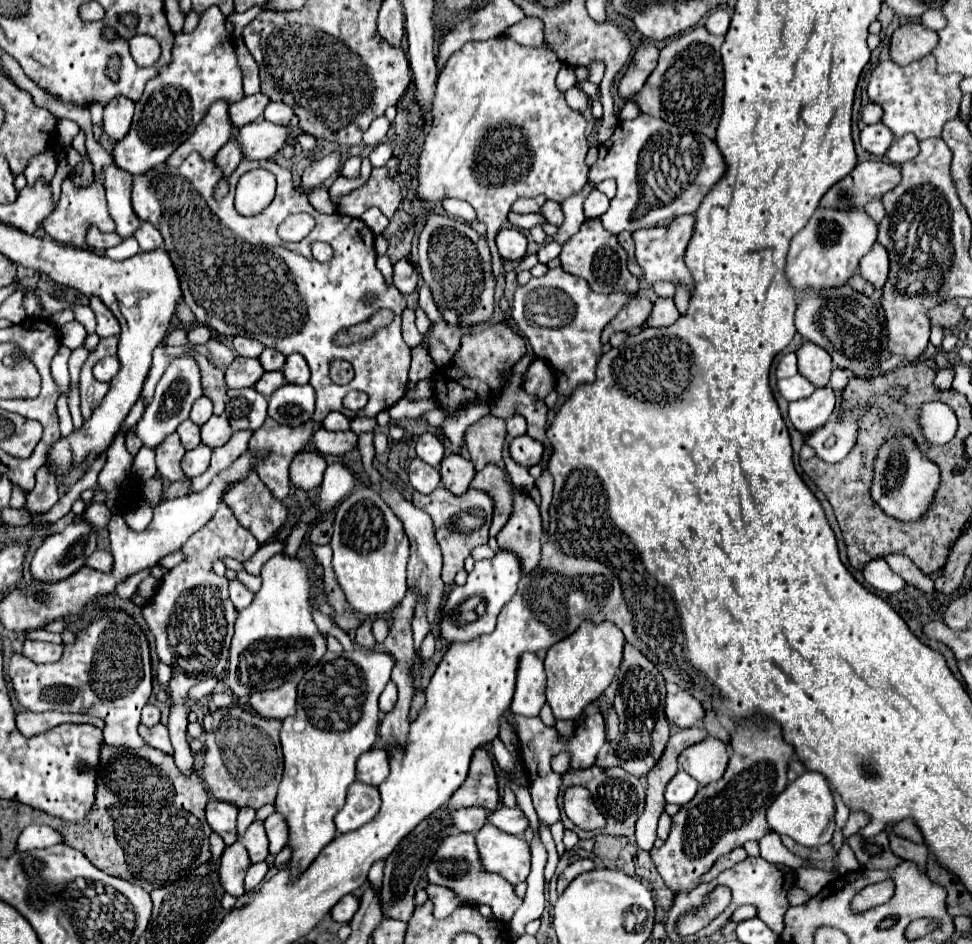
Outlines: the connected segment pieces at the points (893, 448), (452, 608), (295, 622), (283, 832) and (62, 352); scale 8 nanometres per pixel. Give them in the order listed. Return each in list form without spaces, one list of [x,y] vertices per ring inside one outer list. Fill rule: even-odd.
[[[908,436],[890,438],[880,450],[874,462],[874,484],[872,484],[872,498],[874,502],[884,508],[884,512],[898,520],[918,520],[928,510],[934,492],[940,482],[940,470],[932,464],[922,452],[916,448],[914,440]]]
[[[498,550],[492,558],[478,560],[474,564],[474,570],[468,574],[468,582],[464,586],[454,586],[448,594],[440,622],[442,636],[454,642],[454,640],[472,640],[474,636],[492,632],[500,610],[516,594],[520,576],[522,576],[522,564],[518,556],[510,550]]]
[[[284,554],[272,556],[262,566],[262,588],[252,604],[238,612],[234,638],[230,644],[226,684],[234,696],[244,698],[258,690],[272,690],[284,682],[298,682],[304,672],[320,662],[326,652],[322,632],[316,628],[310,612],[310,578],[308,568],[298,558]],[[290,640],[290,642],[274,642]]]
[[[276,812],[270,814],[266,820],[264,820],[264,830],[266,830],[266,836],[270,840],[270,854],[278,854],[284,846],[286,846],[286,840],[288,840],[288,828],[284,826],[284,818],[278,816]]]
[[[62,344],[62,346],[58,348],[54,360],[52,360],[52,376],[54,376],[54,380],[56,380],[58,384],[62,384],[62,386],[60,386],[60,392],[62,392],[62,394],[68,390],[68,382],[70,382],[70,378],[68,378],[68,358],[70,358],[70,348],[66,348],[66,346]]]

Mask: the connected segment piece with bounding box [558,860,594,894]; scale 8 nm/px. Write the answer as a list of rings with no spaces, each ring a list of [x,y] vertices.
[[[576,860],[572,862],[560,876],[558,876],[558,894],[562,894],[568,884],[582,872],[588,872],[588,870],[594,870],[594,862],[592,860]]]

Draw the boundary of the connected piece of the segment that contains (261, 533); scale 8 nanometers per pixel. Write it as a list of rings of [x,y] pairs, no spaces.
[[[250,472],[244,482],[232,486],[224,494],[224,504],[234,512],[238,522],[252,532],[252,536],[256,536],[260,544],[272,540],[286,522],[284,504],[272,496],[256,472]]]

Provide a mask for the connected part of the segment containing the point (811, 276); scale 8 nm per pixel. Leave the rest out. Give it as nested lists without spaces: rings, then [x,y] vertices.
[[[816,210],[814,216],[808,220],[804,230],[800,230],[788,252],[786,264],[786,280],[788,284],[800,294],[806,288],[820,290],[820,288],[836,288],[844,286],[858,270],[860,258],[870,252],[876,242],[878,226],[872,218],[868,218],[862,210]]]

